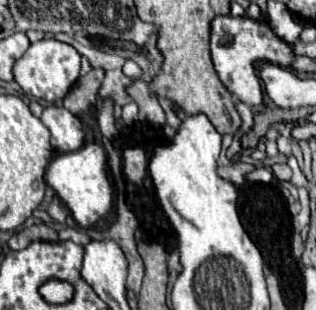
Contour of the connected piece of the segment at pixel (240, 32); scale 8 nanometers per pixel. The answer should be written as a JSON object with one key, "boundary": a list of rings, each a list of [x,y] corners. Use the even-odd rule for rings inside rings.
{"boundary":[[[217,16],[211,22],[211,56],[223,86],[253,110],[263,110],[263,92],[255,70],[255,62],[277,62],[279,66],[291,66],[295,62],[293,46],[281,40],[267,22],[251,20],[247,16],[243,18]],[[261,42],[263,42],[263,50],[261,50]]]}

